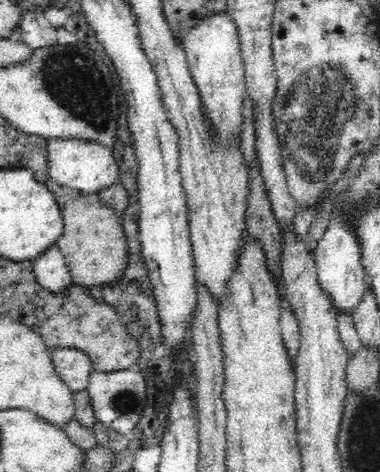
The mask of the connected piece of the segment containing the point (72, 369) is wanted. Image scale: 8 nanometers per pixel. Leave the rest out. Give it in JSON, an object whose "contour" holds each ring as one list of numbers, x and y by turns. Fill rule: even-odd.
{"contour":[[75,348,50,349,50,353,55,371,59,374,59,379,65,383,67,388,73,392,87,390,89,376,94,372,90,358,83,351]]}

